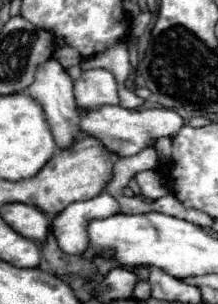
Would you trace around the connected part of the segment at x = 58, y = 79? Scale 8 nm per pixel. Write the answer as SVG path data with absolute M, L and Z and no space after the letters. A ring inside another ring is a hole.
M57 59L45 61L45 63L37 69L35 81L33 81L33 85L27 89L27 93L43 105L45 117L47 117L47 123L49 123L49 127L51 127L51 133L53 133L53 139L55 139L57 147L59 147L59 149L69 149L69 147L73 147L75 141L77 141L77 137L81 135L79 111L77 111L77 105L75 105L75 99L73 99L73 81L71 81L71 77L67 75L67 71L61 67L61 63L59 63Z

